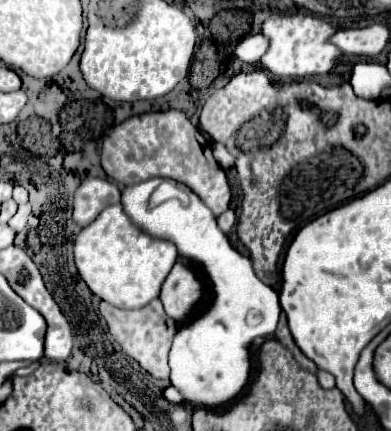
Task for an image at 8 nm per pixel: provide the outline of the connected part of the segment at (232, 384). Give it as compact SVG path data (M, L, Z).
M148 179L140 185L130 185L122 189L122 205L126 215L146 233L168 239L178 247L182 257L188 257L196 263L202 263L214 287L214 301L210 309L182 327L170 349L170 383L182 393L184 403L202 409L222 407L244 391L250 379L250 345L256 337L270 337L276 331L280 317L278 293L262 283L254 269L252 261L240 255L222 233L216 223L214 213L190 193L190 205L172 205L166 201L160 207L148 207L150 195L160 185L160 179Z

